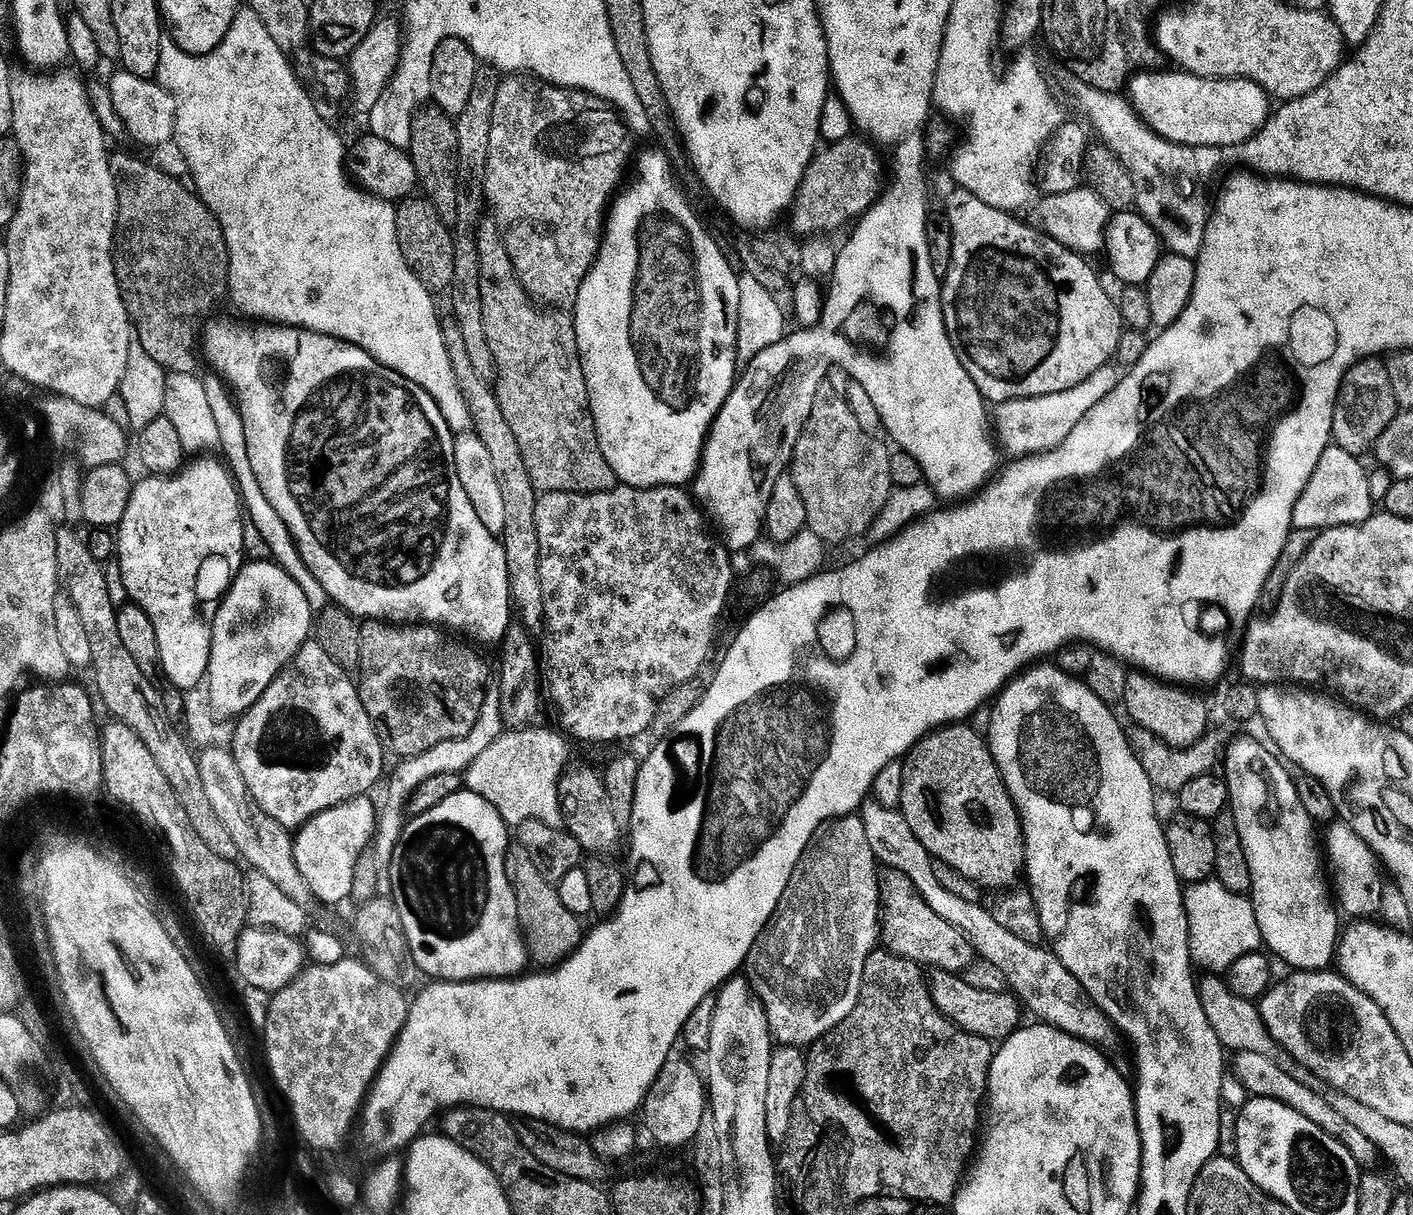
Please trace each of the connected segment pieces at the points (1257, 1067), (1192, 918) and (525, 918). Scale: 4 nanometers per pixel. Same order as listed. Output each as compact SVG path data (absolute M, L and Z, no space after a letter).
M1241 1052L1235 1059L1237 1060L1233 1064L1233 1070L1231 1071L1240 1080L1240 1084L1244 1087L1249 1097L1265 1096L1298 1110L1298 1114L1310 1118L1310 1122L1314 1122L1314 1126L1321 1128L1341 1149L1344 1147L1352 1156L1364 1156L1370 1151L1369 1145L1362 1139L1358 1130L1354 1126L1350 1126L1350 1123L1346 1122L1345 1118L1342 1118L1328 1104L1323 1095L1320 1097L1315 1092L1315 1087L1297 1080L1291 1071L1289 1073L1283 1072L1270 1056L1262 1056L1260 1053Z
M1209 878L1184 892L1184 914L1188 918L1188 947L1193 961L1204 968L1231 969L1244 956L1251 956L1262 941L1252 901L1247 895L1232 892L1225 884Z
M531 862L523 863L511 865L510 868L510 879L516 894L515 919L520 923L520 931L523 933L524 944L528 949L529 961L533 965L536 963L537 969L552 970L563 964L576 951L582 939L582 931L580 932L581 921L568 912L566 906L562 906L559 891L540 875L535 866Z

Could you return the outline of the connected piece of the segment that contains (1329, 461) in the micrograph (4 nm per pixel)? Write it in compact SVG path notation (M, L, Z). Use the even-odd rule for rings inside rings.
M1335 446L1325 448L1306 490L1298 498L1298 502L1292 511L1293 529L1301 528L1307 532L1315 533L1317 530L1330 530L1326 528L1342 528L1338 530L1344 530L1347 524L1363 526L1373 516L1374 508L1372 508L1372 492L1368 489L1368 480L1364 477L1364 468L1360 463L1361 461L1357 457L1350 455L1346 450Z

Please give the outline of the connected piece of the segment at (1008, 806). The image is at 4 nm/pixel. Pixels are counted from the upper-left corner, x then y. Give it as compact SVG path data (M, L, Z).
M945 726L927 736L908 753L903 761L904 774L901 782L901 798L899 802L899 811L902 813L903 823L916 835L916 840L923 846L924 851L929 857L941 860L944 864L949 864L960 876L965 876L972 884L981 884L984 888L1005 889L1008 883L1015 880L1016 875L1021 875L1022 865L1024 863L1024 841L1022 839L1022 825L1020 814L1016 810L1016 805L1012 803L1011 796L1008 795L1008 789L1004 787L1004 779L1000 777L1000 771L996 769L996 763L992 760L991 751L986 743L985 737L980 736L968 726Z

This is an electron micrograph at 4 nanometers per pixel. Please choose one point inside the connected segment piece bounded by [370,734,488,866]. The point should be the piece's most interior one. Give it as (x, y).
(457, 755)

